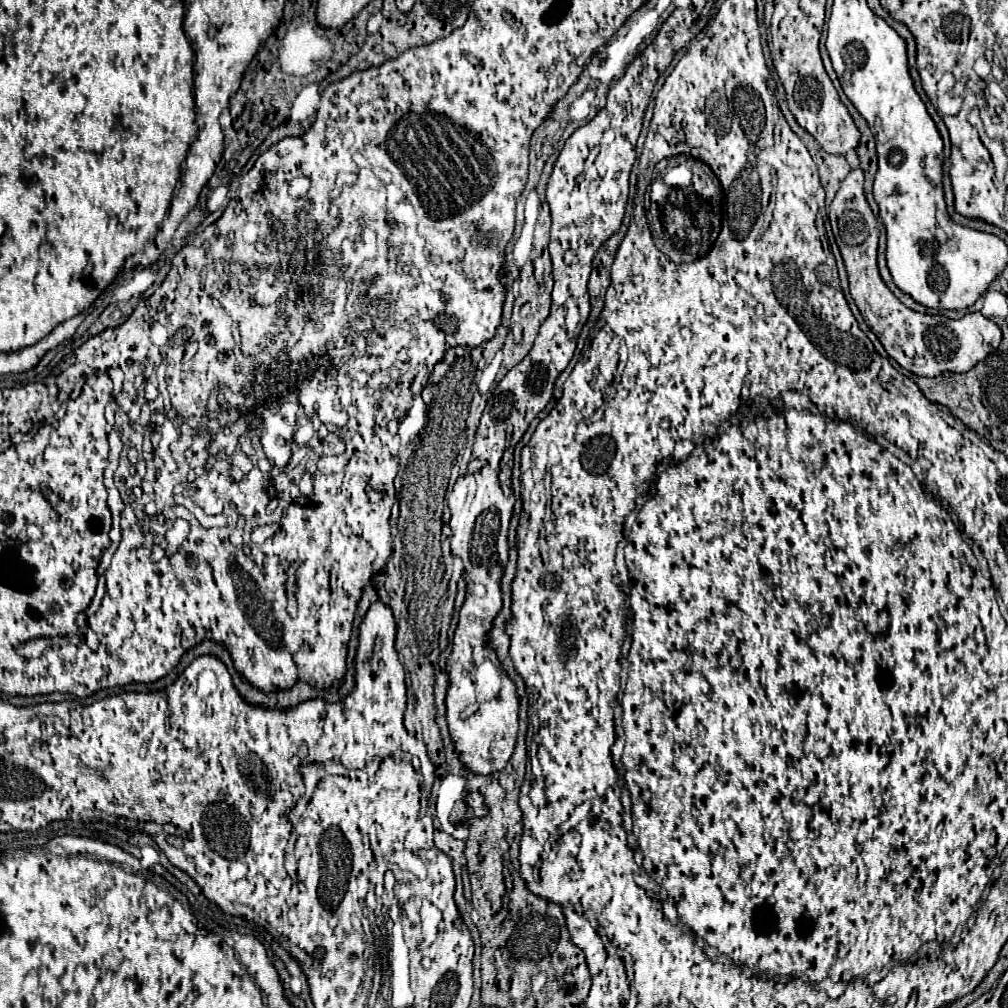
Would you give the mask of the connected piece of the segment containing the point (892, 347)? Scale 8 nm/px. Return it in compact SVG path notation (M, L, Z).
M851 170L851 174L843 180L831 202L829 220L849 274L851 298L860 306L864 319L887 354L895 358L899 366L913 372L915 376L925 378L935 378L943 372L969 372L979 360L983 360L999 346L999 326L979 312L965 314L959 320L951 320L943 314L919 314L899 302L899 298L895 298L893 292L885 286L877 270L879 228L863 194L863 170Z

